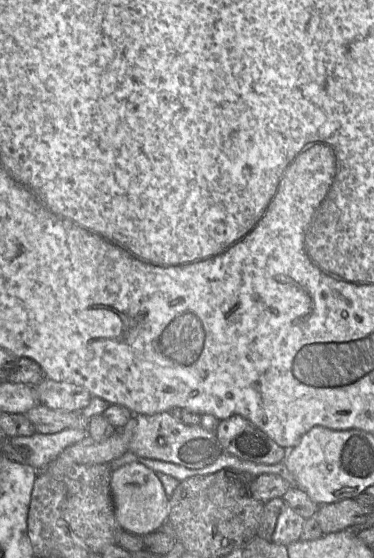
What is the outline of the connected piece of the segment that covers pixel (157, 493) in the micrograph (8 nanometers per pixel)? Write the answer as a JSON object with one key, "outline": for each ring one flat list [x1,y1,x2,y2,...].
{"outline":[[131,462,112,472,111,492,119,526,129,532,146,535,160,530,169,514,169,497,157,473,139,462]]}

